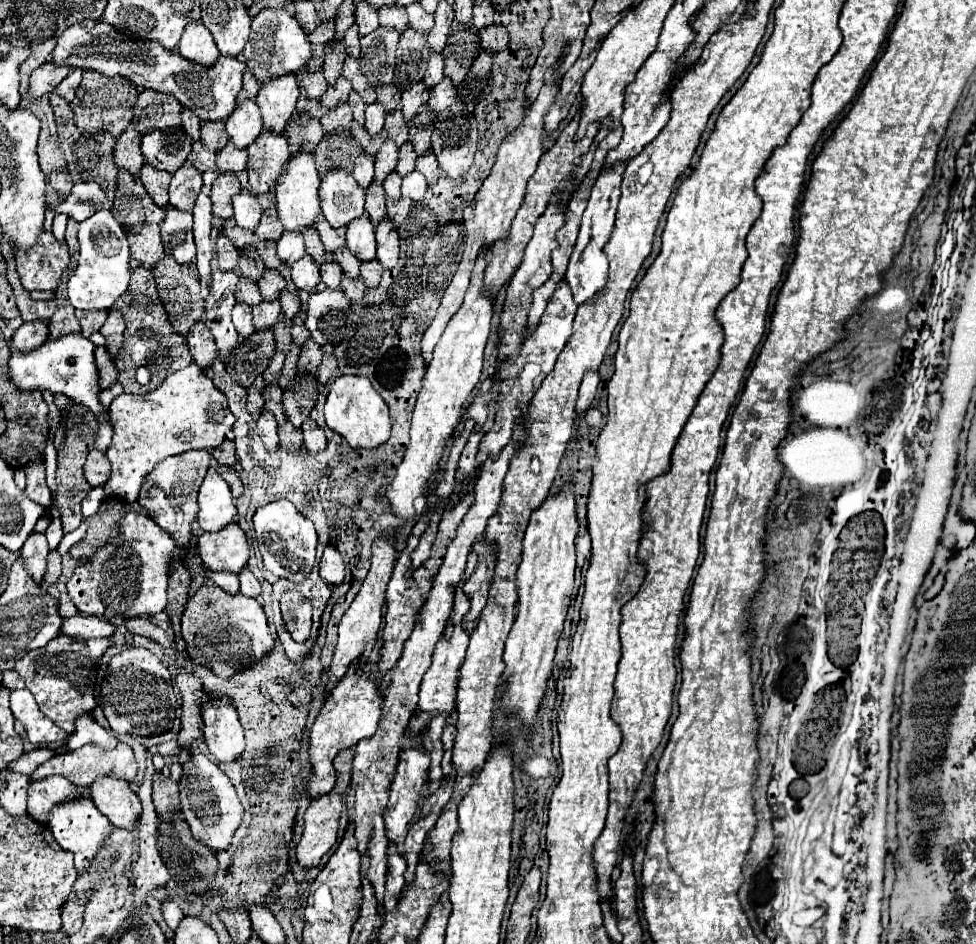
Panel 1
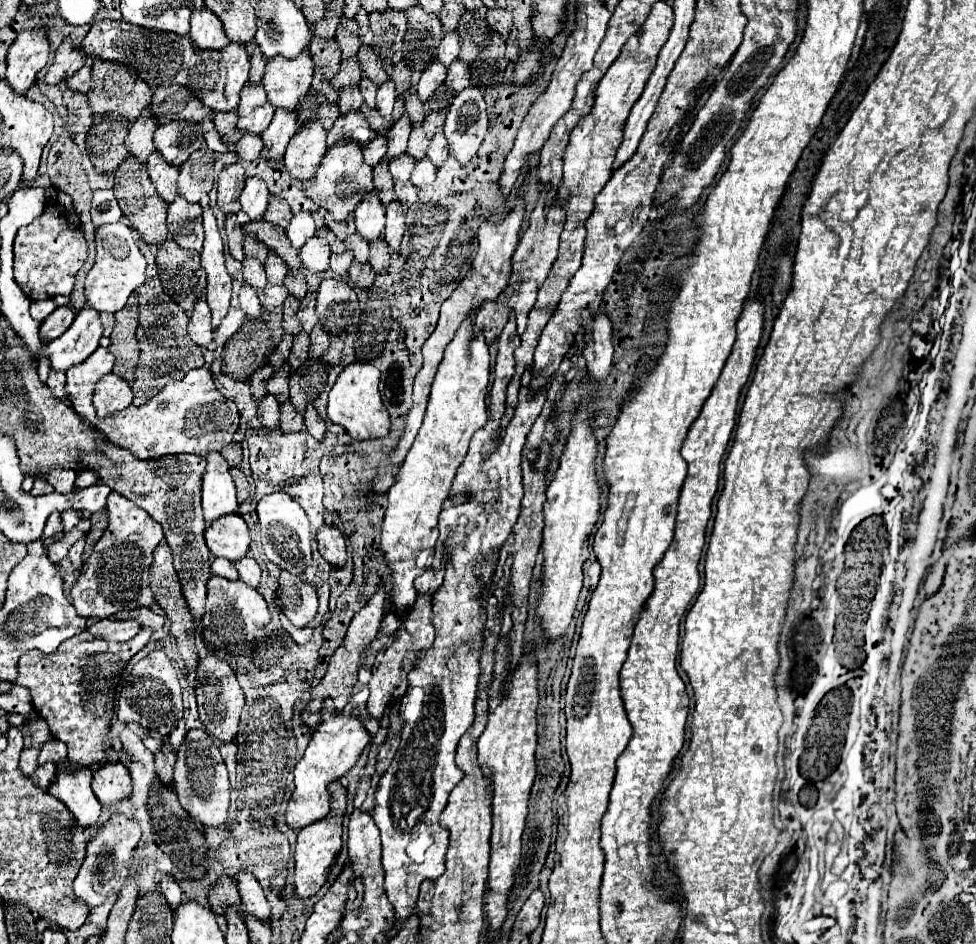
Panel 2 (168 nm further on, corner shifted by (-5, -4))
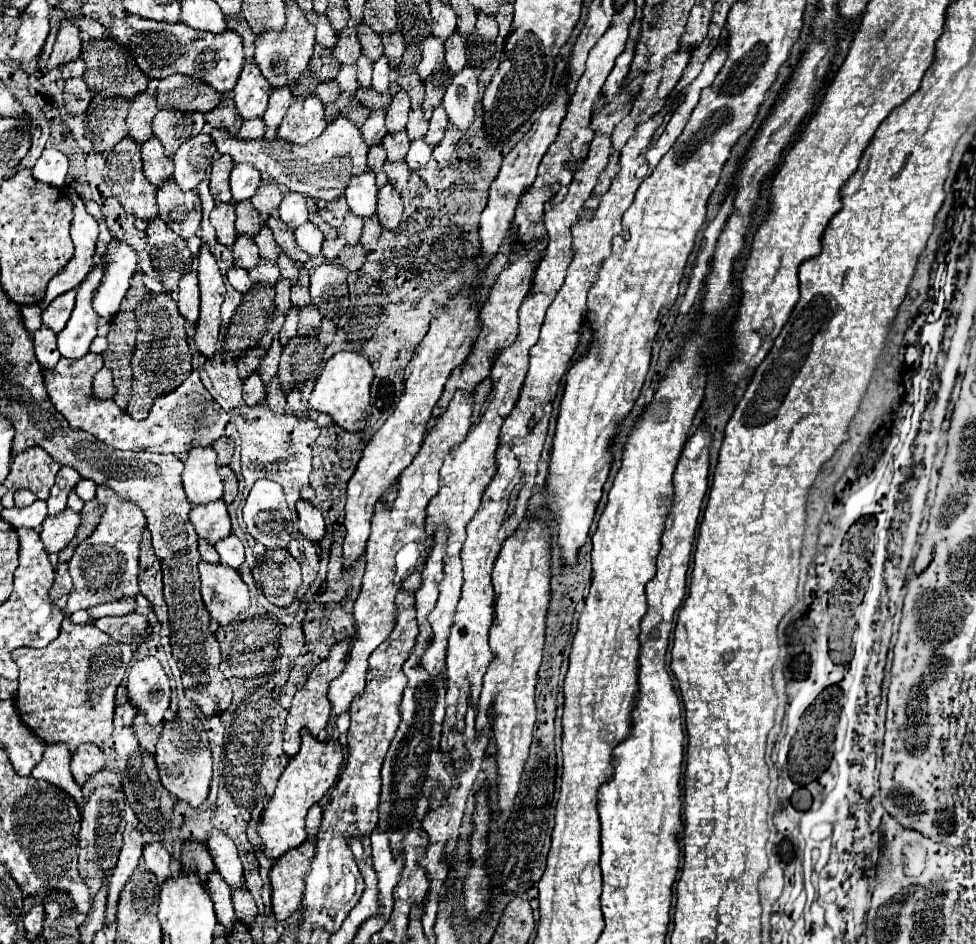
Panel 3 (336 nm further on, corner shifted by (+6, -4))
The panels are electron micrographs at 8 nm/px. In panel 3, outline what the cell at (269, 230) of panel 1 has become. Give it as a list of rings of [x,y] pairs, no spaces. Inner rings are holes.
[[[261,183],[257,195],[251,199],[251,203],[263,217],[269,217],[269,215],[277,213],[281,199],[283,199],[283,195],[275,183]]]

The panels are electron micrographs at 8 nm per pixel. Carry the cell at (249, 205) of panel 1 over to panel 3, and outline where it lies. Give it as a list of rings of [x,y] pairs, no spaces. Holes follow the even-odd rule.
[[[239,163],[233,167],[231,171],[231,193],[233,193],[233,203],[241,203],[241,201],[249,201],[261,183],[261,175],[257,169],[253,169],[251,165]]]

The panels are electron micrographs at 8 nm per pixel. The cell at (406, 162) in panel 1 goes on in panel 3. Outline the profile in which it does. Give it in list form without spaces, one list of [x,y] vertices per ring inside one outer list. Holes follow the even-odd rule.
[[[421,107],[419,109],[411,109],[409,111],[409,123],[407,123],[407,137],[409,137],[409,141],[413,141],[413,139],[423,139],[425,137],[425,131],[427,131],[427,119],[423,117],[423,111],[421,111]]]

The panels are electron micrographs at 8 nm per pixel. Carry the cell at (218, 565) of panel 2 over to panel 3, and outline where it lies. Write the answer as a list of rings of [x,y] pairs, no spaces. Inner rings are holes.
[[[199,541],[199,553],[201,553],[201,559],[203,559],[203,561],[209,561],[209,563],[219,563],[215,547],[213,547],[213,545],[209,545],[207,541]]]

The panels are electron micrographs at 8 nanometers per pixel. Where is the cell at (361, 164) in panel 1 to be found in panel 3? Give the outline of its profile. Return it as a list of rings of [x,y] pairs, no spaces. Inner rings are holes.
[[[373,111],[369,115],[369,119],[365,121],[365,125],[361,127],[361,135],[363,135],[363,139],[365,139],[365,143],[369,147],[379,145],[381,139],[387,135],[387,129],[385,129],[385,111]]]

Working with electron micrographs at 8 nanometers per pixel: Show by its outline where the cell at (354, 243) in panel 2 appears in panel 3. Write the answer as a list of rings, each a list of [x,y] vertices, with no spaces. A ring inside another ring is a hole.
[[[347,213],[347,215],[345,215],[343,225],[341,225],[337,231],[339,231],[339,235],[341,235],[341,237],[345,237],[345,239],[347,239],[347,245],[349,245],[349,247],[355,247],[355,245],[359,243],[361,229],[363,229],[363,221],[361,221],[357,215]]]

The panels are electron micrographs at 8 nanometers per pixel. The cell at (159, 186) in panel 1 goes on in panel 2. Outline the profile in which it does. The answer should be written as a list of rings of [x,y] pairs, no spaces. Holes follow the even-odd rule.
[[[154,151],[148,157],[148,175],[152,179],[152,183],[156,185],[156,191],[160,193],[160,197],[164,197],[168,203],[172,203],[172,199],[178,193],[178,167],[170,165],[164,161],[164,157]]]

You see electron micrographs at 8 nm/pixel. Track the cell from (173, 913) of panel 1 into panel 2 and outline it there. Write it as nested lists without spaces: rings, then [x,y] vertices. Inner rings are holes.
[[[164,873],[160,877],[160,889],[172,909],[176,909],[182,903],[182,889],[180,889],[178,881],[172,877],[172,873]]]

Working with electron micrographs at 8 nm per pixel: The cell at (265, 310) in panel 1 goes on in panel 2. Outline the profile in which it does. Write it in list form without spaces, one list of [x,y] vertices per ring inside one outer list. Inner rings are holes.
[[[268,283],[258,295],[260,295],[260,301],[262,301],[264,309],[272,309],[272,307],[284,303],[284,299],[288,297],[288,289],[286,289],[286,285]]]

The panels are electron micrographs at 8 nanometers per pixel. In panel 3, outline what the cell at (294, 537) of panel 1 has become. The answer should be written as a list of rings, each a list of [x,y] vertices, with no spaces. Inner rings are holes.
[[[267,479],[257,481],[245,499],[243,519],[247,523],[249,535],[261,545],[265,545],[265,549],[285,549],[287,551],[291,533],[293,533],[293,521],[291,521],[291,511],[287,507],[281,485],[277,485],[275,481],[267,481]]]

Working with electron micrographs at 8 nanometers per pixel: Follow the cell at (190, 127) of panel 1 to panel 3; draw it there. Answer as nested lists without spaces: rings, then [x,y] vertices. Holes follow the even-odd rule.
[[[337,117],[333,123],[327,125],[321,137],[317,137],[313,143],[307,143],[303,147],[283,143],[283,139],[277,137],[239,141],[237,137],[221,129],[211,129],[209,135],[217,147],[217,153],[231,155],[235,163],[249,163],[261,175],[271,177],[275,183],[287,187],[289,191],[297,191],[305,197],[321,199],[325,203],[331,203],[337,197],[341,197],[345,187],[349,185],[349,179],[359,175],[361,171],[367,171],[369,147],[365,145],[361,131],[347,117]]]

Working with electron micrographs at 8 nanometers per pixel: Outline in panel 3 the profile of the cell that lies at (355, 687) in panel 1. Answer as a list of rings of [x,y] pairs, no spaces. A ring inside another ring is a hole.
[[[301,731],[301,737],[303,737],[301,749],[295,757],[291,757],[289,765],[285,767],[285,771],[277,783],[275,795],[267,803],[261,823],[259,823],[261,847],[267,853],[267,857],[271,857],[271,859],[281,857],[285,851],[299,847],[305,841],[305,837],[307,837],[307,831],[305,831],[307,811],[313,803],[321,801],[321,797],[327,793],[329,787],[333,787],[333,783],[337,781],[339,769],[343,765],[343,757],[345,757],[343,745],[335,739],[319,741],[317,737],[309,735],[307,731]]]

